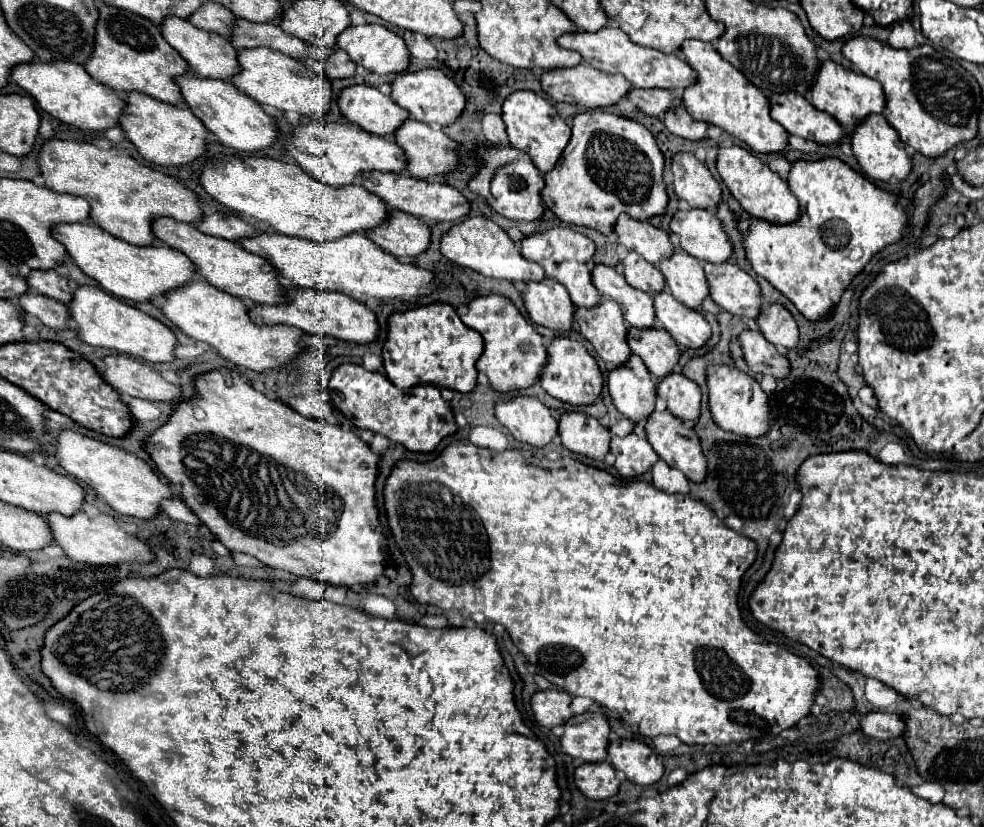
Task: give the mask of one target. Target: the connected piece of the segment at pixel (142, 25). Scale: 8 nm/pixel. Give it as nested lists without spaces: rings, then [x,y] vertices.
[[[111,5],[99,7],[99,21],[95,25],[95,47],[85,61],[85,71],[89,71],[95,81],[101,81],[121,93],[143,91],[171,105],[183,101],[179,87],[173,83],[173,77],[187,73],[185,59],[163,39],[155,23],[125,9],[117,9]]]

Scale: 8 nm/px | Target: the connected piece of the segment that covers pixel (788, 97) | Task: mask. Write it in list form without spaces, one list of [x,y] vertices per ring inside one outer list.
[[[771,93],[771,117],[785,127],[787,133],[799,135],[815,143],[839,143],[845,135],[841,125],[829,113],[813,109],[813,105],[799,93]]]

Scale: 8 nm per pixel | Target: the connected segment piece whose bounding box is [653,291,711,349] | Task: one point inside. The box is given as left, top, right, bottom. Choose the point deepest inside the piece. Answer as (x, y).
(688, 327)

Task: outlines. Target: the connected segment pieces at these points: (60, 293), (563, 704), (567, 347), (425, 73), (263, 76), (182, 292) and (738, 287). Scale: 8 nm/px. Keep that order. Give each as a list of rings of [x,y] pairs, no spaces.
[[[33,269],[33,271],[29,271],[27,285],[29,285],[29,289],[33,293],[57,299],[61,303],[69,303],[71,297],[73,297],[69,279],[63,277],[63,275],[59,275],[55,269],[49,269],[49,271]]]
[[[559,689],[535,691],[531,697],[531,711],[539,725],[555,727],[555,725],[563,725],[573,715],[569,703],[571,699],[567,697],[565,691]]]
[[[555,337],[553,343],[547,347],[547,363],[539,375],[541,387],[571,405],[589,405],[595,401],[603,387],[603,375],[599,371],[597,361],[589,355],[589,351],[583,347],[583,343],[569,339],[569,337]]]
[[[421,69],[415,73],[399,73],[391,83],[391,99],[409,111],[409,115],[421,123],[437,123],[441,127],[451,125],[465,107],[461,89],[441,69]]]
[[[267,47],[257,49],[241,49],[237,53],[239,71],[231,77],[231,83],[257,103],[273,105],[279,111],[295,111],[299,115],[323,117],[331,107],[331,83],[325,75],[313,73],[301,61],[287,57],[279,51],[271,51]]]
[[[193,279],[165,295],[163,315],[175,323],[185,335],[203,341],[219,351],[227,361],[251,371],[269,371],[285,365],[301,351],[301,331],[289,325],[255,325],[247,315],[247,305],[225,291],[215,289],[203,279]]]
[[[705,261],[703,269],[709,283],[709,295],[721,309],[751,319],[759,315],[761,293],[757,281],[749,273],[729,261],[719,265]]]

